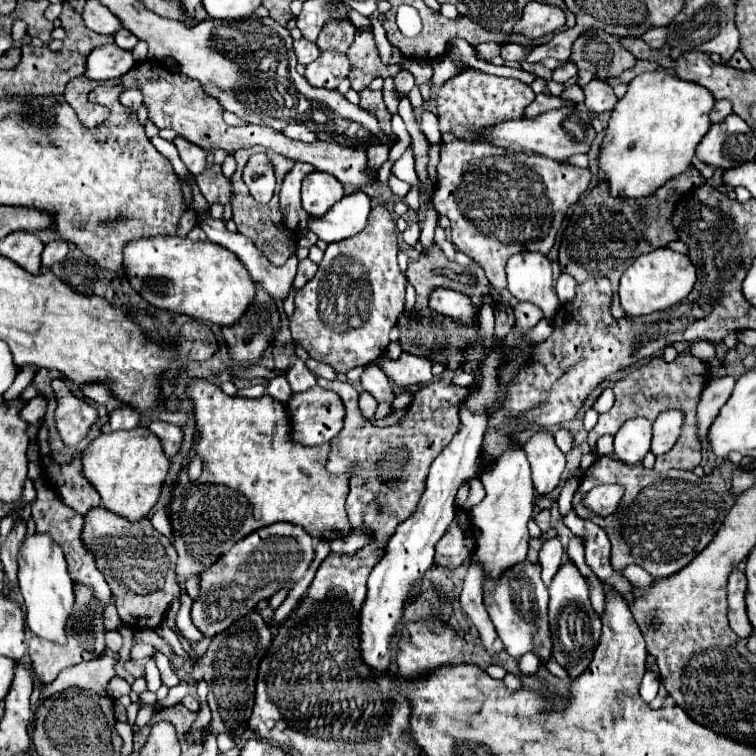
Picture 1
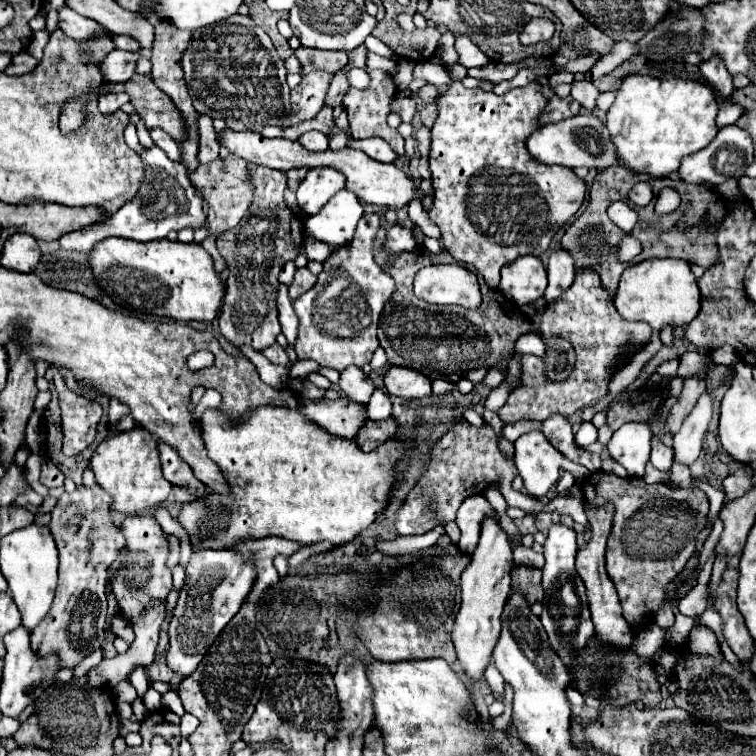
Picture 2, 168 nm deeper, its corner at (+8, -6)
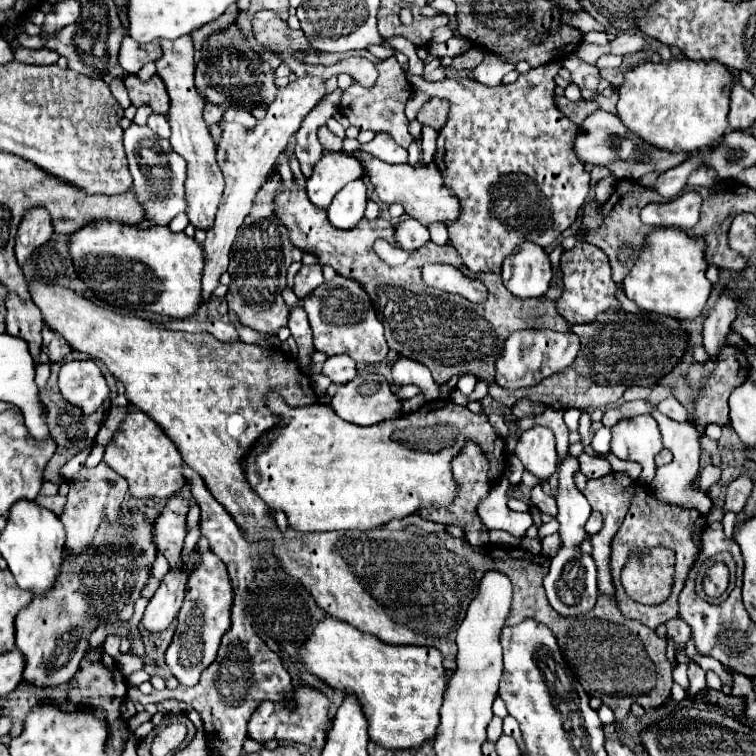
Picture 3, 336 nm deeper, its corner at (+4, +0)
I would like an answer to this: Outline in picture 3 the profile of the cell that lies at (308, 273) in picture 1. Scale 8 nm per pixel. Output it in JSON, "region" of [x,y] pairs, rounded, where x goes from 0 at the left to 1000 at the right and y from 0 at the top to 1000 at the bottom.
{"region":[[[399,351],[399,356],[394,358],[394,364],[389,369],[386,385],[392,388],[392,393],[402,396],[410,385],[423,380],[426,372],[429,372],[429,366],[426,366],[426,351]]]}

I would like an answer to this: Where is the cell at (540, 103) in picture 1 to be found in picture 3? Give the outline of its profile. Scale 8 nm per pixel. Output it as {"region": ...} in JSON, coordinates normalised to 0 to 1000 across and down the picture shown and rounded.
{"region":[[[735,128],[735,139],[762,165],[770,165],[772,155],[783,152],[791,144],[791,136],[786,136],[786,134],[765,134],[765,136],[759,136],[759,134],[751,134],[749,128]]]}

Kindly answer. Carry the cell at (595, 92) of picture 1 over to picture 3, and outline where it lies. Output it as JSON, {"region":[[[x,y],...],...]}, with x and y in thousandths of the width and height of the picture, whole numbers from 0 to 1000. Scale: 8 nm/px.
{"region":[[[754,73],[751,78],[746,78],[743,86],[757,97],[757,107],[767,115],[772,131],[788,131],[802,115],[807,115],[807,110],[794,102],[786,86],[772,83],[762,73]]]}

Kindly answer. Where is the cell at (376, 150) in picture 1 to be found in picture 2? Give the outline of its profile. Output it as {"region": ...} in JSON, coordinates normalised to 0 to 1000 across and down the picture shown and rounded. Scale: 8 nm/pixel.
{"region":[[[489,181],[489,184],[468,184],[463,189],[463,194],[481,200],[487,208],[492,208],[495,213],[503,216],[519,216],[524,210],[524,202],[516,197],[513,189],[508,189],[508,184],[503,181]]]}

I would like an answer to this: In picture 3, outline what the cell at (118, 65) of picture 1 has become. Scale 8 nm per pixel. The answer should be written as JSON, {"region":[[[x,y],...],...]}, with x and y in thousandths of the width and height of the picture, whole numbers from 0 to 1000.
{"region":[[[167,49],[161,54],[159,62],[159,86],[167,97],[180,99],[196,81],[209,81],[214,75],[214,65],[212,57],[196,57],[196,60],[185,60],[180,54],[175,54],[175,49]]]}

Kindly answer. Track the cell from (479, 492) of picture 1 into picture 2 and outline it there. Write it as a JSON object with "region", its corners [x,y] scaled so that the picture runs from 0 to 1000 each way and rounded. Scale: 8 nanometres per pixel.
{"region":[[[622,655],[619,660],[614,660],[614,665],[608,668],[606,679],[603,679],[603,692],[608,697],[608,716],[606,716],[606,726],[616,734],[624,731],[627,721],[632,718],[632,708],[635,708],[635,692],[640,689],[640,684],[653,676],[648,671],[648,665],[640,660],[640,655]]]}

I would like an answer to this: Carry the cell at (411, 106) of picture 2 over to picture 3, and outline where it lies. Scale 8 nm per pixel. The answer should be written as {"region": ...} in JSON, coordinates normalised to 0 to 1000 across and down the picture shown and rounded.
{"region":[[[577,128],[558,142],[558,147],[553,149],[553,160],[558,165],[566,165],[566,168],[574,168],[577,173],[582,173],[587,168],[590,152],[593,152],[593,134]]]}

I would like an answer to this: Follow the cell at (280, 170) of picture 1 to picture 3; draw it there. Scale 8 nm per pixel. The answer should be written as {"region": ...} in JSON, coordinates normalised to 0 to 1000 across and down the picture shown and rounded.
{"region":[[[362,229],[362,234],[349,242],[347,253],[339,258],[336,274],[331,284],[323,290],[323,298],[317,300],[317,308],[307,324],[304,335],[304,353],[302,361],[307,366],[299,398],[302,406],[315,414],[317,427],[339,435],[347,443],[362,443],[370,433],[381,430],[384,409],[373,396],[373,382],[378,380],[378,356],[384,348],[399,343],[397,329],[386,329],[381,316],[378,300],[365,290],[362,284],[362,258],[370,247],[370,231]]]}

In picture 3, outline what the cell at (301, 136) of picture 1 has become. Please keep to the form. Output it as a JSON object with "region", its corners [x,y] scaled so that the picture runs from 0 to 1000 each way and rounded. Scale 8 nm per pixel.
{"region":[[[431,165],[423,168],[421,184],[423,184],[423,189],[426,189],[426,194],[429,194],[431,200],[452,200],[452,184],[444,181]]]}

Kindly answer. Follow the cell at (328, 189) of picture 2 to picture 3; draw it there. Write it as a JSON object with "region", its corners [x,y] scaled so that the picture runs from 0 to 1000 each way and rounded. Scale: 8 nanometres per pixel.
{"region":[[[429,200],[426,210],[415,218],[413,234],[405,239],[407,261],[418,274],[431,276],[439,269],[444,253],[450,253],[458,242],[476,237],[479,231],[481,221],[471,208],[460,202]]]}

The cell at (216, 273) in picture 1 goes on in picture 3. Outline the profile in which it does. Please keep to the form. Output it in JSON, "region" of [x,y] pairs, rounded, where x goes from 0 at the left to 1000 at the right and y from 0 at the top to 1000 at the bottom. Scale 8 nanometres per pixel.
{"region":[[[122,292],[122,298],[111,298],[106,308],[95,308],[95,313],[90,316],[90,332],[106,369],[124,385],[132,398],[148,406],[167,411],[188,409],[228,422],[243,422],[267,403],[265,372],[270,335],[267,327],[246,308],[228,308],[222,300],[212,298],[201,303],[188,303],[177,298],[159,298],[156,292]]]}

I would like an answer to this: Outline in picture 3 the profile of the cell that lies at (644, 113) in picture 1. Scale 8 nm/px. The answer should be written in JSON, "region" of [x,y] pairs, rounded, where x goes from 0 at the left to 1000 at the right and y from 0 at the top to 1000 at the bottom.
{"region":[[[889,78],[884,83],[849,83],[828,97],[817,118],[817,155],[870,197],[921,202],[950,189],[963,176],[963,139],[971,110],[968,91],[952,81]]]}

